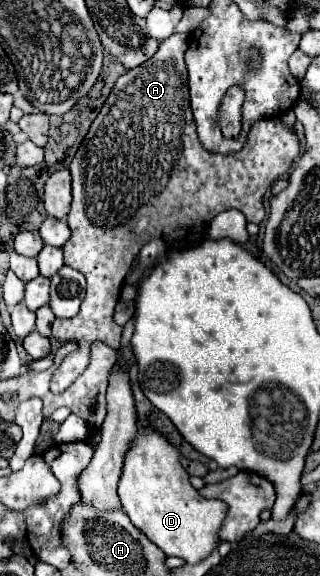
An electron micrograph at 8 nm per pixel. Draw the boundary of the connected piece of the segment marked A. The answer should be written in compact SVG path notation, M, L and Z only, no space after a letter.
M172 34L160 44L152 60L122 74L68 166L72 172L72 206L66 222L72 230L72 236L62 246L64 264L82 272L88 286L80 312L74 318L54 320L52 336L60 342L104 342L106 346L118 350L122 328L112 320L112 312L120 300L124 278L130 272L130 266L140 248L150 238L164 238L170 242L170 248L178 250L190 248L206 236L204 230L208 228L210 220L230 208L240 210L248 222L260 224L266 216L262 204L264 194L282 174L292 168L292 162L298 154L298 138L280 118L258 120L250 128L244 148L232 154L208 152L200 144L196 136L196 124L190 116L182 126L182 110L188 108L188 92L184 90L184 86L188 86L188 70L184 64L186 48L186 36Z

